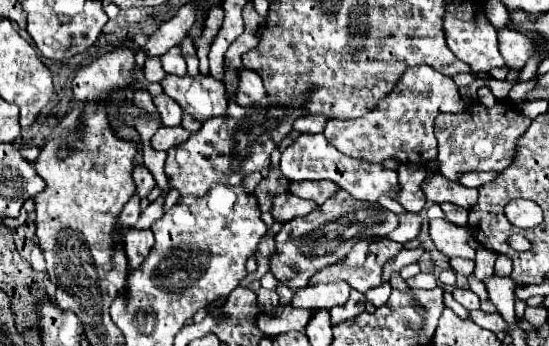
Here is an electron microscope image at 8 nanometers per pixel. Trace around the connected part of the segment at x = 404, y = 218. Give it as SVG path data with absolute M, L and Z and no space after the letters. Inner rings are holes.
M408 213L408 215L400 215L398 219L400 219L400 225L388 235L388 239L402 244L414 240L420 233L420 225L422 225L420 215Z

